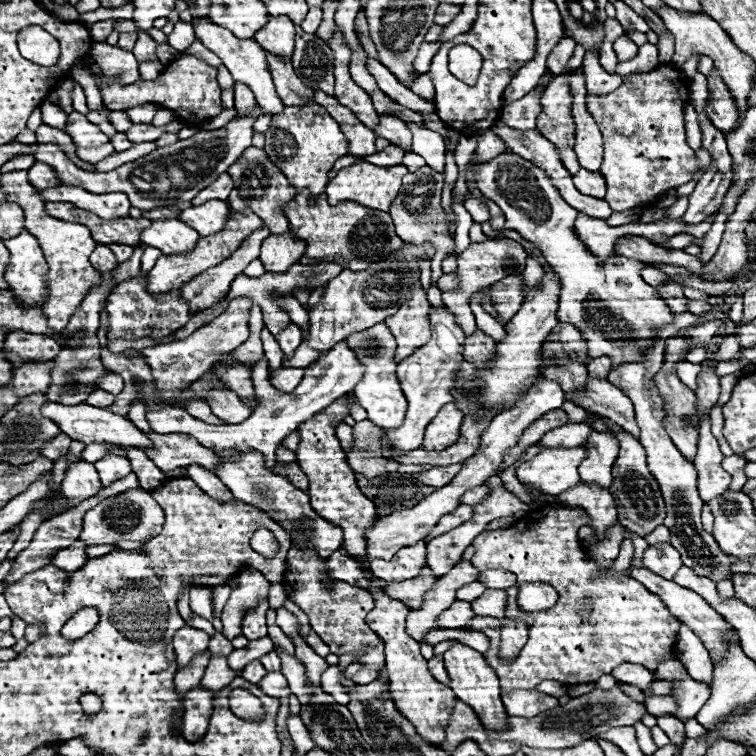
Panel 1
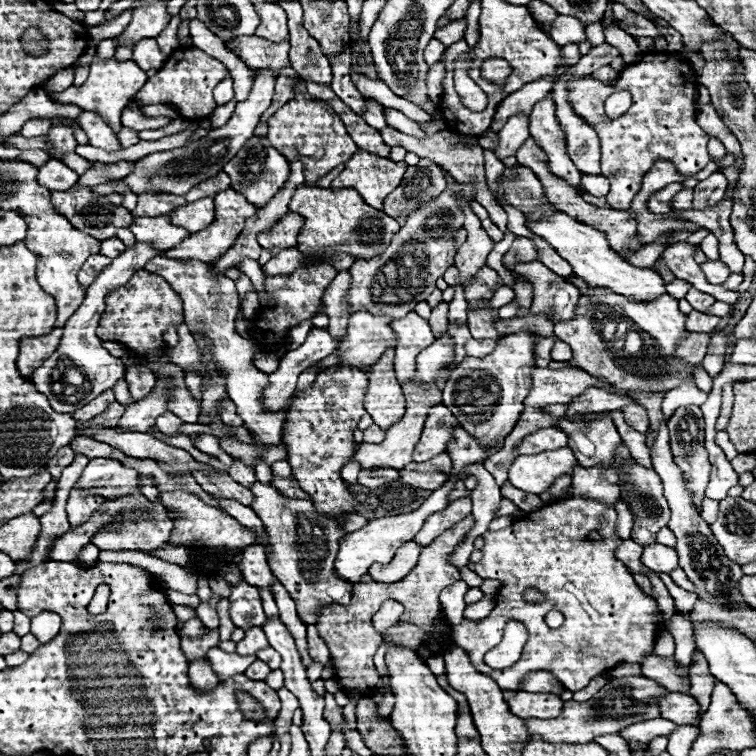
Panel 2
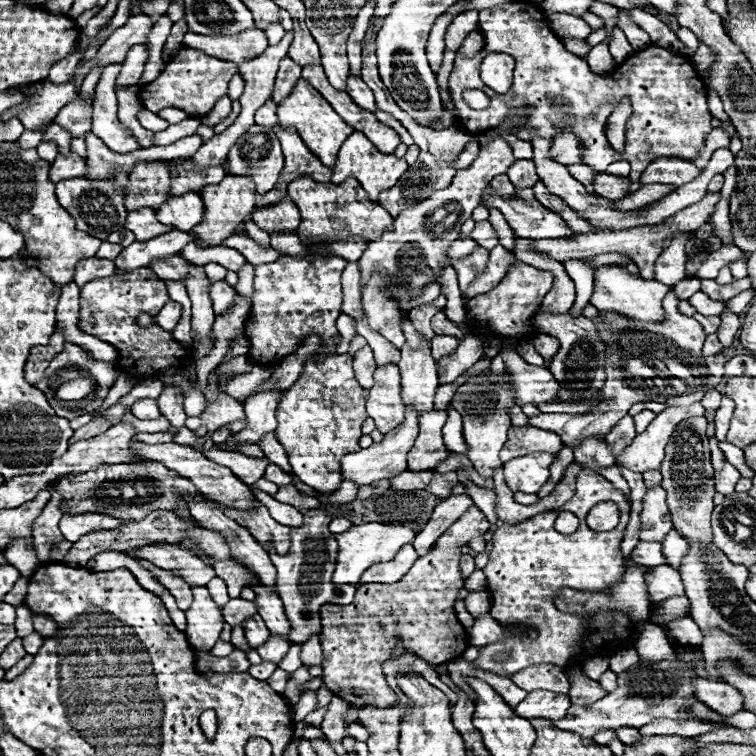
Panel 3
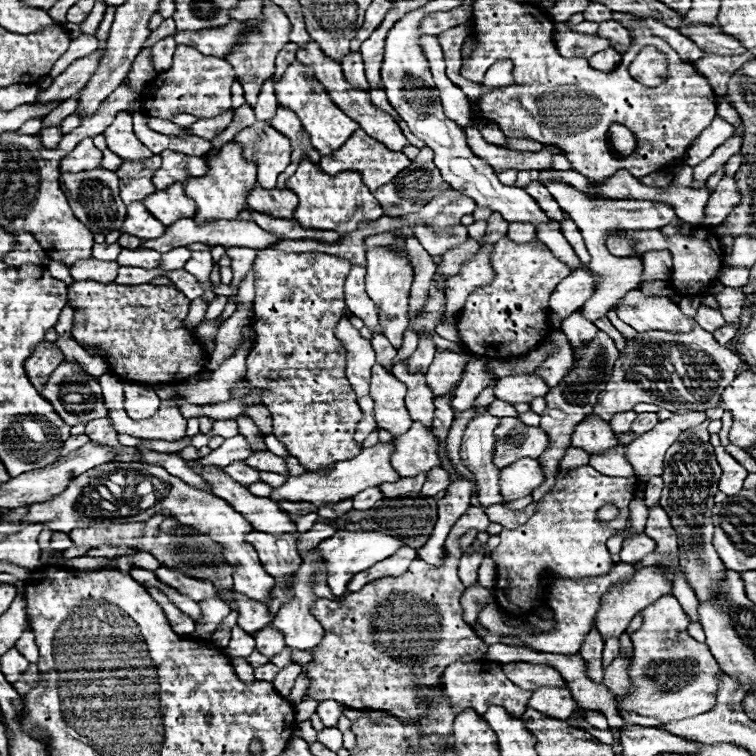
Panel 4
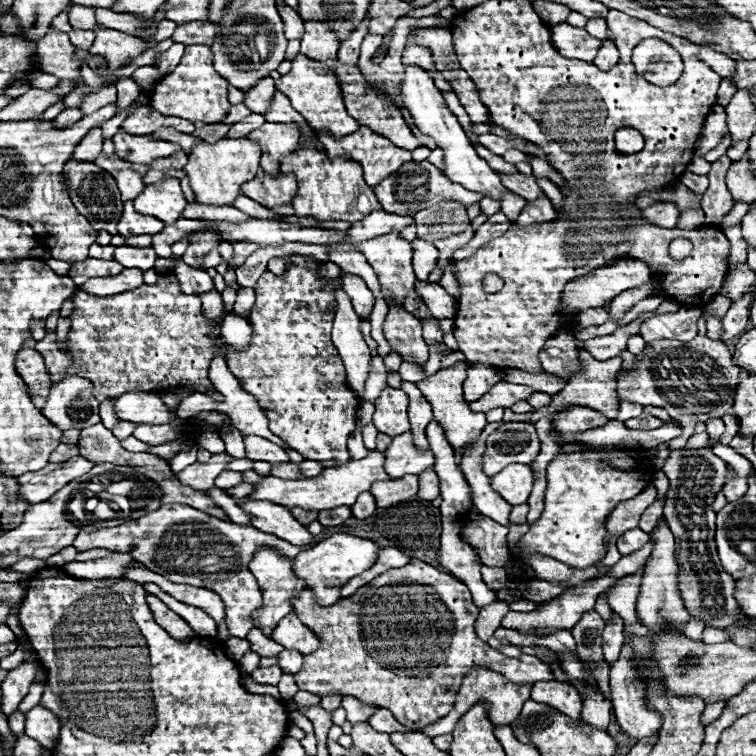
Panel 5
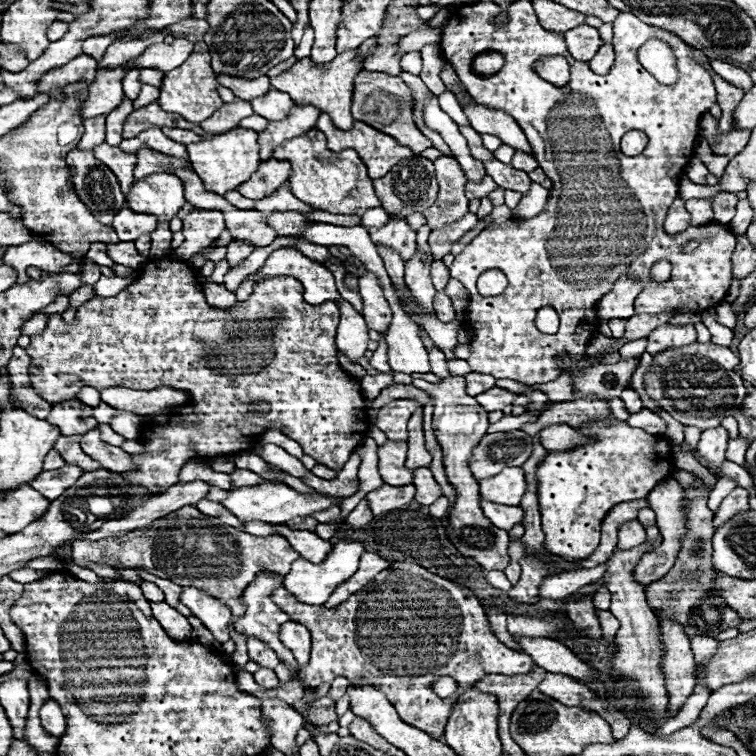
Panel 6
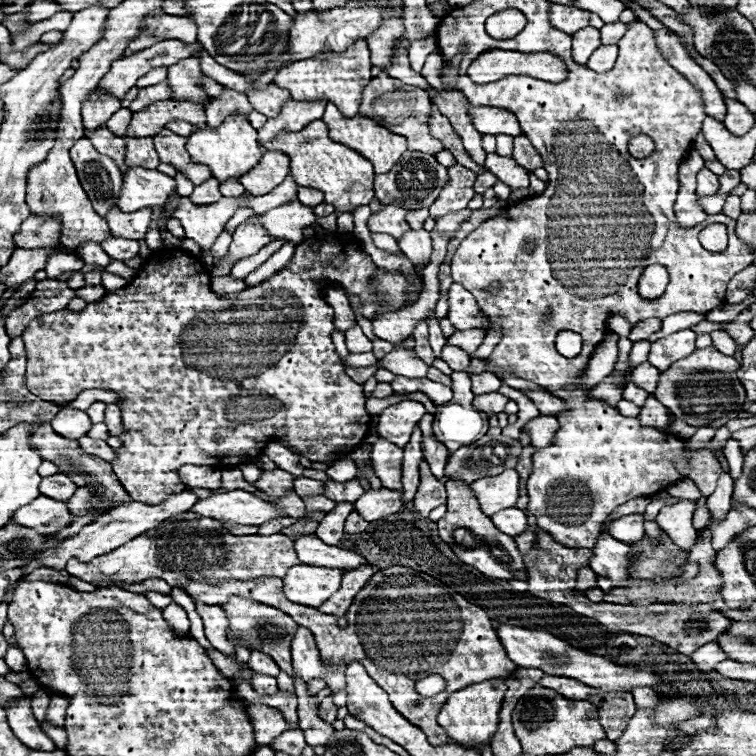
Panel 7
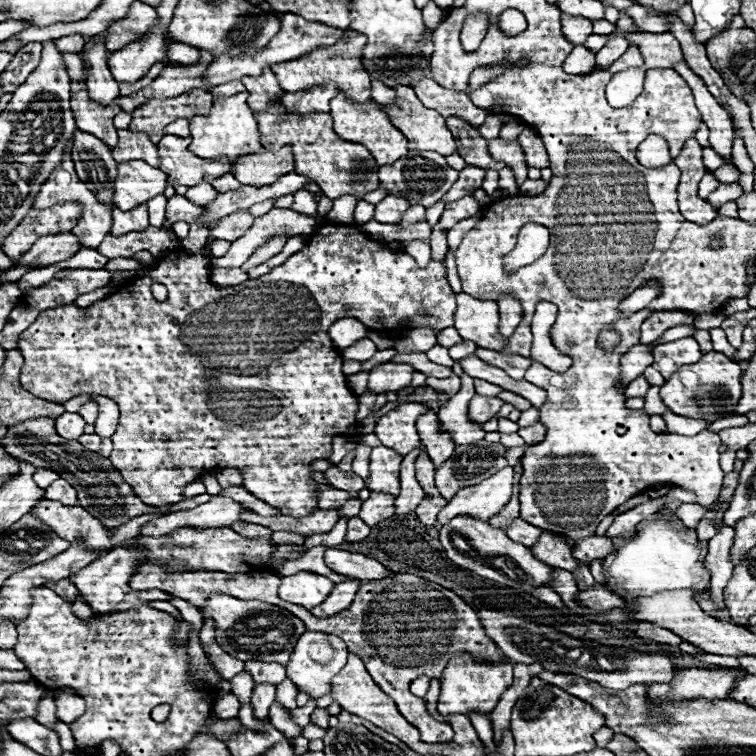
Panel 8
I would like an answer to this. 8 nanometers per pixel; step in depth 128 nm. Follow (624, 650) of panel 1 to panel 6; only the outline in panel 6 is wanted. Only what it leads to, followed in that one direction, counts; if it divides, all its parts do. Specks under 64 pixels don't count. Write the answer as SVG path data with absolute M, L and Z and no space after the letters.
M602 420L578 428L596 436L596 442L570 452L548 452L540 462L538 500L544 528L544 548L562 558L588 558L600 542L600 524L608 510L620 502L646 498L648 492L670 476L674 460L664 436L648 434L626 422Z

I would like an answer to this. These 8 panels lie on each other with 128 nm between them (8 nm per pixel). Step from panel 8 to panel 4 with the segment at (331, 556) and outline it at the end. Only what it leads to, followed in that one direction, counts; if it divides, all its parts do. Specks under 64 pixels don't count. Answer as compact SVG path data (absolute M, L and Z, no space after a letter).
M186 460L186 466L198 474L206 484L210 484L212 488L212 494L226 500L236 512L240 512L250 524L254 530L260 530L260 532L268 532L268 534L286 534L286 532L296 532L296 524L288 518L288 514L270 498L260 498L260 496L252 496L252 492L248 492L246 486L234 482L228 474L224 474L222 468L212 468L212 466L200 466L196 464L196 460Z

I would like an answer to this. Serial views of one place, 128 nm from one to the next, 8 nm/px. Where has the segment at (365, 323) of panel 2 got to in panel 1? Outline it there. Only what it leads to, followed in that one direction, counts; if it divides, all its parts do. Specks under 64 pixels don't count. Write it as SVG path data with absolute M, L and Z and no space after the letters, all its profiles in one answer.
M340 342L340 344L332 346L330 350L326 350L324 354L320 354L320 358L314 364L304 368L304 378L292 392L280 392L268 382L268 364L266 364L266 356L264 355L252 372L254 390L258 394L258 408L244 422L222 424L222 426L204 424L204 422L192 418L186 410L172 408L172 406L146 412L146 422L150 424L150 428L154 432L188 434L188 436L192 436L194 440L198 440L200 444L204 444L206 448L212 448L212 450L224 450L224 448L258 450L258 452L264 454L266 466L272 470L274 464L276 464L276 448L278 448L280 440L284 440L302 422L306 422L308 418L322 412L322 408L330 406L334 400L348 394L358 384L362 374L364 374L364 366L356 360L356 354L346 346L346 342Z

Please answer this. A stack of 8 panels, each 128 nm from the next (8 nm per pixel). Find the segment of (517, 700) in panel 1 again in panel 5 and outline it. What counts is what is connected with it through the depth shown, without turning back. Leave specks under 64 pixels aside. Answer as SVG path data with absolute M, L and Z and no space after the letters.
M558 680L536 682L532 686L532 700L552 706L568 718L580 718L582 700L580 700L578 690L570 684L564 684Z

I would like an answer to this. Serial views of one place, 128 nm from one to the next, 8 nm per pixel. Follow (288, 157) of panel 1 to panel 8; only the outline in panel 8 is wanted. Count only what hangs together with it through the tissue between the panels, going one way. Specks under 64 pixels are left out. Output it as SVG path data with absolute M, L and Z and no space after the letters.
M354 34L348 42L338 42L330 48L320 48L314 52L308 52L300 56L300 60L290 60L288 64L274 64L272 72L278 76L278 82L284 92L300 92L308 90L312 86L322 86L326 82L334 82L346 98L352 102L368 102L370 100L370 78L368 72L364 72L362 66L362 52L366 46L368 38Z

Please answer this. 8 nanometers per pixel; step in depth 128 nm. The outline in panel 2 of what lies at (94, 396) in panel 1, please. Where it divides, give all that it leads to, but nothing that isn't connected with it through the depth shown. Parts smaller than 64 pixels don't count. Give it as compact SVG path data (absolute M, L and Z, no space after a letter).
M108 392L108 394L102 394L100 398L96 398L94 402L90 402L90 404L86 404L86 406L82 406L80 410L76 410L72 416L76 418L76 420L80 420L80 422L84 422L84 420L90 420L90 418L94 418L94 416L98 416L108 404L112 404L114 402L114 392Z

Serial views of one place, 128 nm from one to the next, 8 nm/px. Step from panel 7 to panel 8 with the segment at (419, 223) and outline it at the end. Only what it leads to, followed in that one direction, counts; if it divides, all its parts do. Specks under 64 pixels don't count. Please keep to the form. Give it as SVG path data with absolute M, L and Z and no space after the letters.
M411 205L404 213L400 221L400 228L405 228L410 224L421 222L425 220L426 208L420 205Z

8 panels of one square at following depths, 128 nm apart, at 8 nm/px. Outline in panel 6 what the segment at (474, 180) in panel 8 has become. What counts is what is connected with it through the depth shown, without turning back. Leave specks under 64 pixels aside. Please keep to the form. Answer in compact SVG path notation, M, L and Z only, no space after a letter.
M442 154L434 160L434 166L440 192L436 202L422 212L426 216L426 224L430 226L430 230L454 224L468 214L468 198L464 196L466 178L456 160Z

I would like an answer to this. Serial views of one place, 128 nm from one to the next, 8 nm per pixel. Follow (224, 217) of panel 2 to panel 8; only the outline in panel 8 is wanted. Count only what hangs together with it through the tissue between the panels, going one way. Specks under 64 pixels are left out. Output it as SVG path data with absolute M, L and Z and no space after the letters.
M240 92L228 98L222 98L214 102L212 110L208 116L194 116L190 118L190 132L192 132L192 144L188 146L196 156L200 158L210 158L216 160L220 156L226 156L230 164L234 164L240 156L260 152L260 130L258 122L252 114L252 110L246 106L248 92Z

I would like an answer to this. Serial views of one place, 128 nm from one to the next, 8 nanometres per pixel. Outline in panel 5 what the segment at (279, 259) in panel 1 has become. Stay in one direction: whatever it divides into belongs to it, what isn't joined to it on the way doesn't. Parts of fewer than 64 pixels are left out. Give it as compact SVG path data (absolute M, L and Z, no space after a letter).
M258 174L256 180L242 184L244 196L252 198L254 202L266 206L266 208L276 208L280 204L292 204L296 196L296 178L292 174L280 174L278 178Z

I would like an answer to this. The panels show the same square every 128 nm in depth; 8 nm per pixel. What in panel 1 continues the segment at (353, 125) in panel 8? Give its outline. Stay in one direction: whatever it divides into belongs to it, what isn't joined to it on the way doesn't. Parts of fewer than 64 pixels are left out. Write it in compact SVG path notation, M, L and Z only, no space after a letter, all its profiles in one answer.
M358 162L348 168L342 168L326 186L326 196L332 206L340 202L358 202L360 206L388 212L392 200L400 192L402 178L408 174L408 168L404 164L398 166L374 166L370 162Z

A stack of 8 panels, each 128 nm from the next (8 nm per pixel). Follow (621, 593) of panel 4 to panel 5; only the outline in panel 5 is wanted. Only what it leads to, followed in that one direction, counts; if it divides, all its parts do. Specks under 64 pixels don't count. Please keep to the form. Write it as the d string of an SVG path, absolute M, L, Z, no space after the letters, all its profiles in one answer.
M602 592L600 596L598 596L598 600L596 600L596 606L594 606L594 610L600 614L600 618L608 624L610 620L612 620L612 616L614 616L614 612L612 612L612 608L608 606L608 600L606 600L606 592Z

